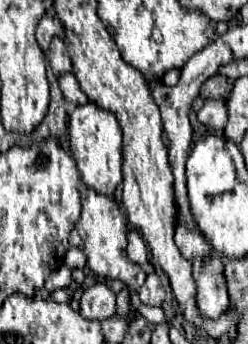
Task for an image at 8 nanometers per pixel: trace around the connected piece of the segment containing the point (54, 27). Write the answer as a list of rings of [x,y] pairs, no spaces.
[[[43,17],[41,21],[39,21],[39,25],[37,25],[37,29],[35,29],[35,37],[37,37],[37,43],[39,43],[39,47],[43,49],[43,51],[47,51],[47,47],[49,47],[49,43],[51,43],[51,39],[53,37],[65,37],[65,31],[63,31],[63,27],[61,27],[61,23],[59,23],[59,19],[57,17]]]

